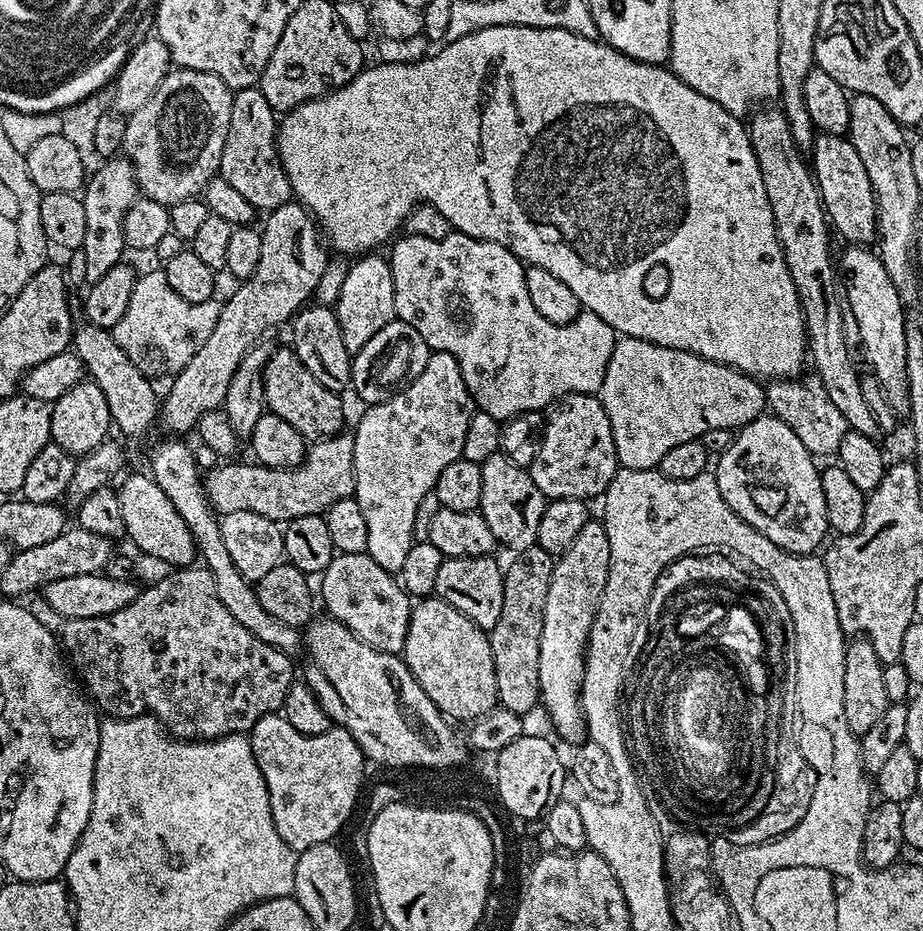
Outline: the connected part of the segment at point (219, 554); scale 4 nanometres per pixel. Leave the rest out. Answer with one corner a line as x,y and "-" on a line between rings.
168,439
172,440
164,440
151,450
151,469
149,471
157,486
170,498
174,508
186,522
186,526
195,540
197,555
214,578
218,598
221,599
226,610
256,638
261,638
262,642
282,650
283,653
295,655
302,646
299,629
278,622
273,615
266,613
266,610
263,609
262,604
258,601
255,587
251,581
245,579
231,561
230,553
227,552
226,542
222,539
219,519
211,509
211,504
208,503
208,498
204,493
202,472
194,462
192,448
180,441
183,439

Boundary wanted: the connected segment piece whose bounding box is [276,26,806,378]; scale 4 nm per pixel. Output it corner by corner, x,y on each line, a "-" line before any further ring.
490,26
489,28
478,30
474,34
466,34
457,40
449,39
447,43
440,47
444,46
445,48
438,49
436,53
433,54
432,52
421,57
420,60
410,61
408,64
376,62
373,68
365,66
360,69
354,79
346,82
346,86
333,88
325,96
320,96
317,100
302,102
297,108
291,108
289,112
283,113
276,133
276,149
280,155
282,166
286,170
286,178
290,178
293,197
312,213
313,220
322,229
323,239
330,245
333,253
343,253
349,258
356,258
361,254
368,254
379,249
376,248
379,244
386,243
385,245
387,245
403,229
404,220
417,206
429,204
434,206
434,210
438,210
446,217
446,222
450,222
455,231
467,236
473,236
479,240
498,242
498,246
506,246
506,250
510,250
510,254
514,254
525,265
542,266
542,270
550,270
550,274
555,274
558,278
562,278
562,282
566,282
566,286
570,286
570,290
574,290
574,294
578,294
581,305
587,311
598,314
598,318
606,321
620,336
633,336
634,338
642,338
646,342
654,342
658,346
693,352
707,360
713,360
719,364
736,368
747,376
792,378
799,373
796,371
803,364
806,364
804,315
798,302
798,290
794,290
794,278
790,278
790,270
786,266
786,258
782,254
782,246
778,242
778,234
774,226
774,214
770,210
770,198
766,198
766,186
762,186
762,170
758,170
758,162
748,137
748,129
742,123
741,117
731,116
726,110
722,110
722,106
718,106
718,102
714,102
710,98
706,98
706,94
698,94
698,90
686,86
686,82
679,80
671,67
638,62
634,58
614,50
599,38
594,40
582,38
570,30
531,28
530,26

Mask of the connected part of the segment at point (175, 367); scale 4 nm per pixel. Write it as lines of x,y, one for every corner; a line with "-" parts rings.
163,270
148,272
145,276
143,273
137,279
134,290
130,294
130,306
126,306
126,314
122,321
124,350
139,366
144,364
143,360
147,358
148,352
153,352
157,362
162,367
169,368
169,373
175,374
190,362
190,358
194,358
194,354
198,354
198,350
202,350
206,338
210,338
210,333
214,330
214,322
218,322
220,305
221,301
216,298
206,302
186,302
186,298
181,298
179,294
174,294
174,290
170,290
170,282
166,282
166,274

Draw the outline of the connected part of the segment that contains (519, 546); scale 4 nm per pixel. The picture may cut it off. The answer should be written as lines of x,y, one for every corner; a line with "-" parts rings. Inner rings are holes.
501,451
490,454
490,458
486,458
486,462
480,465
480,469
482,470
482,502
478,511
486,518
490,530
494,530
497,545
504,547
505,544
506,547
512,548
513,553
533,547
538,538
538,522
542,522
546,498
542,494
542,490
538,490
538,486
534,486
531,471
518,467
509,456
505,456

